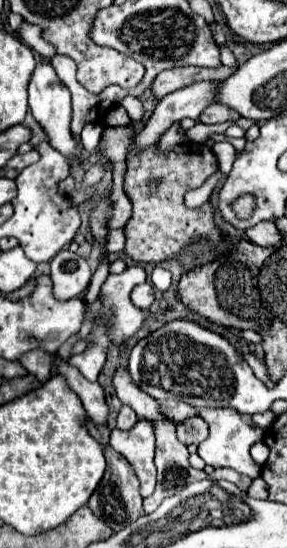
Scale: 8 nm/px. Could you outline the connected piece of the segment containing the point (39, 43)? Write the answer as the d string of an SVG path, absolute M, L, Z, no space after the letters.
M23 20L23 24L19 26L17 32L19 32L21 40L23 40L31 50L35 50L37 54L41 54L43 58L53 58L53 56L57 54L57 50L53 50L53 44L51 44L51 42L45 42L43 30L41 30L39 26L33 26L33 24L29 24L29 22Z

